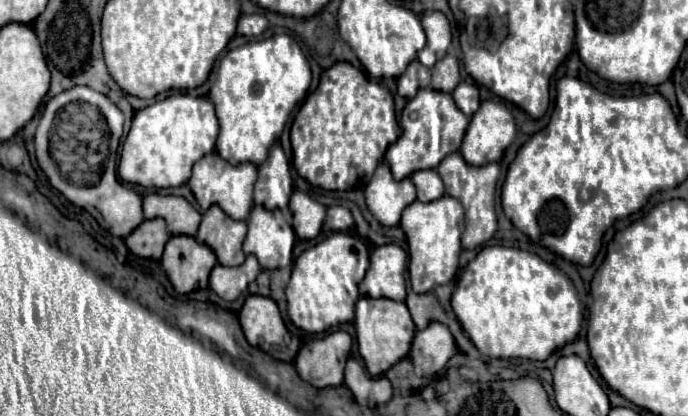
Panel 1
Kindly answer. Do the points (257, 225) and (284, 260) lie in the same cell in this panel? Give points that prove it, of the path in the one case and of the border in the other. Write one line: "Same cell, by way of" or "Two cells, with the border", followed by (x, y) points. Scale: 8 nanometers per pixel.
Same cell, by way of (286, 254)

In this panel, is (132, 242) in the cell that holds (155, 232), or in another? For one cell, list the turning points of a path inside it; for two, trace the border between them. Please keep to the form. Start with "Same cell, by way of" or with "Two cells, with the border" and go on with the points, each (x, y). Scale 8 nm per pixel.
Same cell, by way of (145, 231)

